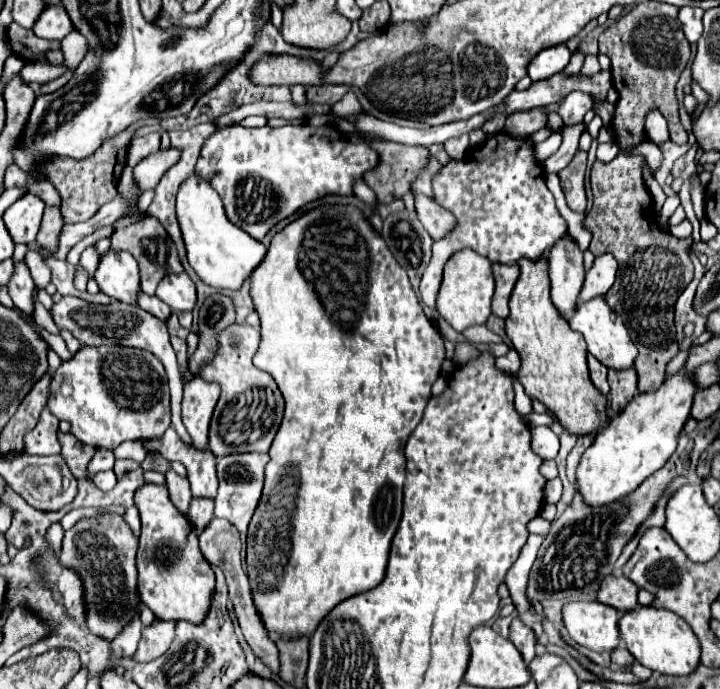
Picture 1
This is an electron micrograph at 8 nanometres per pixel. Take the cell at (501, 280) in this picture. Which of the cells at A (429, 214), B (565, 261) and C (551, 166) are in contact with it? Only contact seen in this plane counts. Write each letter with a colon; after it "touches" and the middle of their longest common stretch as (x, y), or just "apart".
A: apart
B: apart
C: apart

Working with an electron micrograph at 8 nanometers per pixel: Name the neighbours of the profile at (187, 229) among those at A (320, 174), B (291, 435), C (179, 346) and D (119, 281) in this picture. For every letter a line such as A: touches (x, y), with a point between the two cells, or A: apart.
A: touches (224, 208)
B: touches (259, 263)
C: apart
D: apart

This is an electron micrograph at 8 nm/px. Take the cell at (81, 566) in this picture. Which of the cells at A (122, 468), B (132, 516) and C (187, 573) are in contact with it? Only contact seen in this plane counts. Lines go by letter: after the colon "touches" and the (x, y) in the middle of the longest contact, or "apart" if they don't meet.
A: apart
B: touches (128, 524)
C: touches (137, 571)

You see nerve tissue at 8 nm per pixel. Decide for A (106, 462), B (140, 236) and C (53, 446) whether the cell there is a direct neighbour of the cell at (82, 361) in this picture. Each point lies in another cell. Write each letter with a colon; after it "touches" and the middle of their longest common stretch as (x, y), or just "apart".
A: touches (105, 448)
B: apart
C: touches (51, 413)

